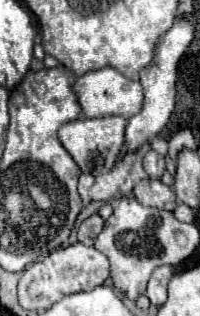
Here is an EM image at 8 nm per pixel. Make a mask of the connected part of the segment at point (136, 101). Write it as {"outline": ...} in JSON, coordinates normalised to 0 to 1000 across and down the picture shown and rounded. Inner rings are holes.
{"outline":[[[520,212],[520,218],[480,218],[480,225],[440,225],[410,244],[390,244],[360,269],[360,288],[390,307],[400,345],[420,358],[420,370],[540,370],[540,364],[610,364],[630,377],[650,377],[670,358],[690,358],[710,345],[710,269],[690,256],[650,256],[640,244],[620,244],[610,231],[590,231],[560,212]]]}

